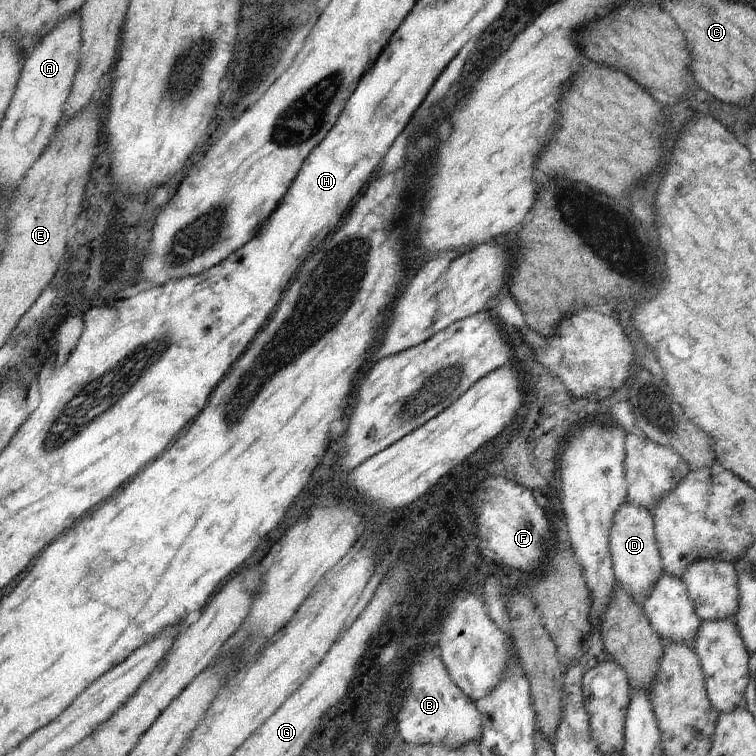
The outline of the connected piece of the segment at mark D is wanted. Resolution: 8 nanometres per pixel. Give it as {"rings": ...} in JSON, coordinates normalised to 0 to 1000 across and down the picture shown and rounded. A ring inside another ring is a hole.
{"rings":[[[829,664],[817,675],[807,709],[812,758],[819,770],[849,803],[881,757],[861,675]]]}

